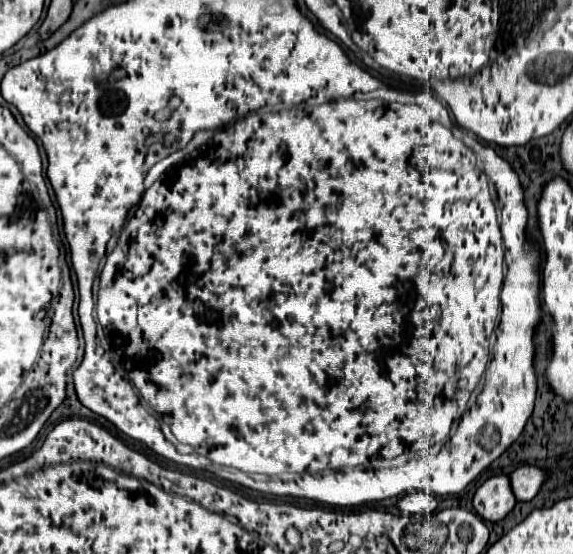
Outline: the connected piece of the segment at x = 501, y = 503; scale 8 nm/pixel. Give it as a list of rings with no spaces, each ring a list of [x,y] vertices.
[[[494,475],[476,491],[472,501],[476,513],[486,521],[502,521],[516,505],[508,475]]]

